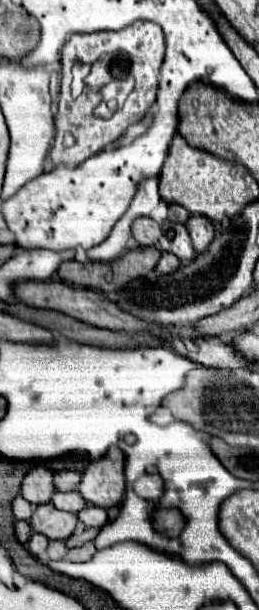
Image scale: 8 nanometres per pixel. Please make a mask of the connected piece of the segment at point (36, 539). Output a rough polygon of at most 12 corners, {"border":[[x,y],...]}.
{"border":[[36,532],[26,548],[32,556],[42,558],[48,548],[48,538]]}

